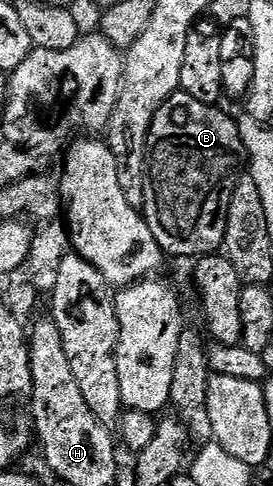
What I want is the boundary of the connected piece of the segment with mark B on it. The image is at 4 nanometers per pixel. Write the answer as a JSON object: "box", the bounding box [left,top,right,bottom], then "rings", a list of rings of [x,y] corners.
{"box":[143,91,247,258],"rings":[[[177,91],[171,98],[167,98],[167,102],[163,102],[163,106],[159,106],[159,110],[155,114],[155,118],[151,122],[151,130],[149,131],[149,139],[147,141],[147,183],[145,186],[145,206],[143,215],[147,222],[147,226],[151,228],[151,232],[155,236],[161,250],[173,256],[193,256],[192,258],[200,258],[203,256],[212,256],[224,245],[225,231],[227,230],[227,210],[231,206],[231,194],[235,194],[235,186],[242,178],[243,167],[247,164],[247,153],[245,143],[241,137],[241,130],[238,121],[232,120],[227,113],[217,104],[204,104],[199,102],[199,98],[191,98],[191,94],[183,91]]]}

